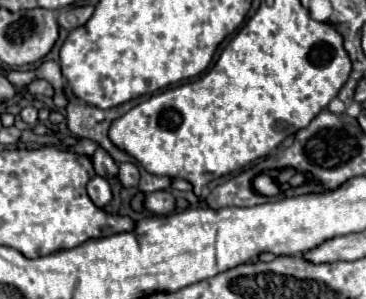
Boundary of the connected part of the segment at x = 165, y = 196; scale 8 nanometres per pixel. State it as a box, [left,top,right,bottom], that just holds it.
[145,191,175,215]

